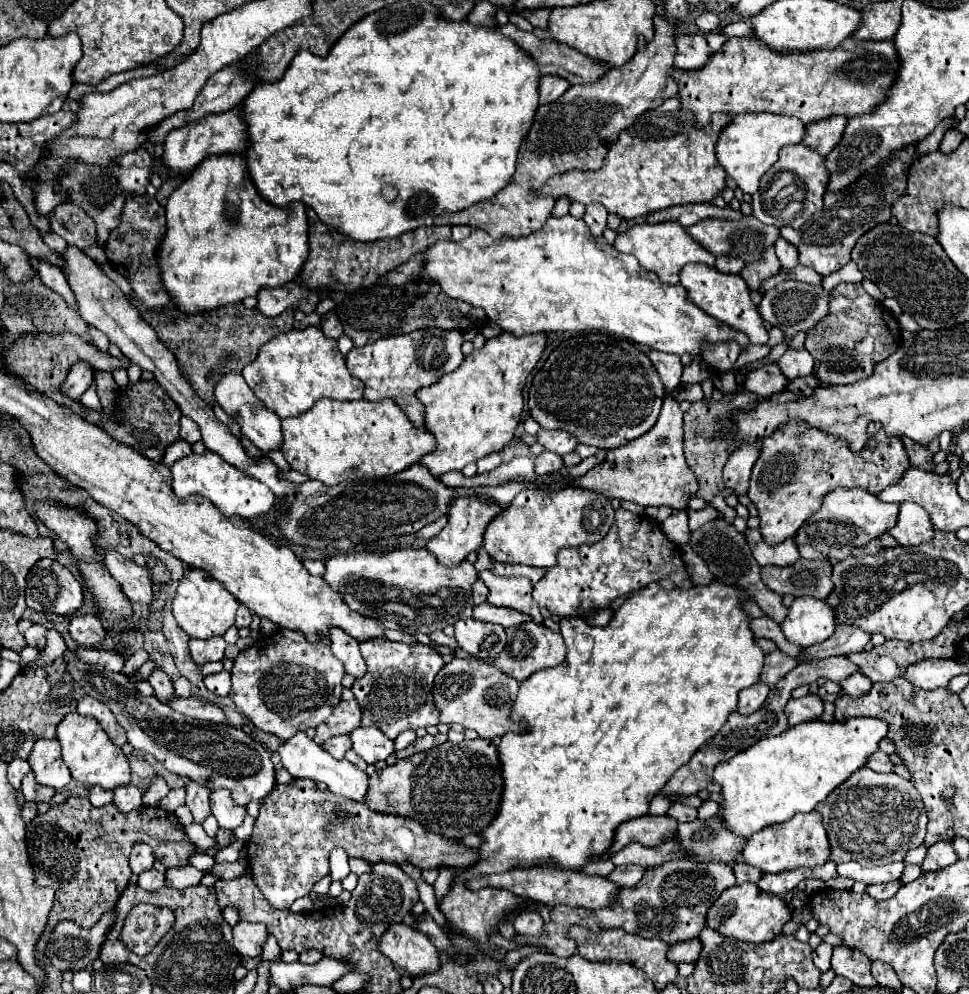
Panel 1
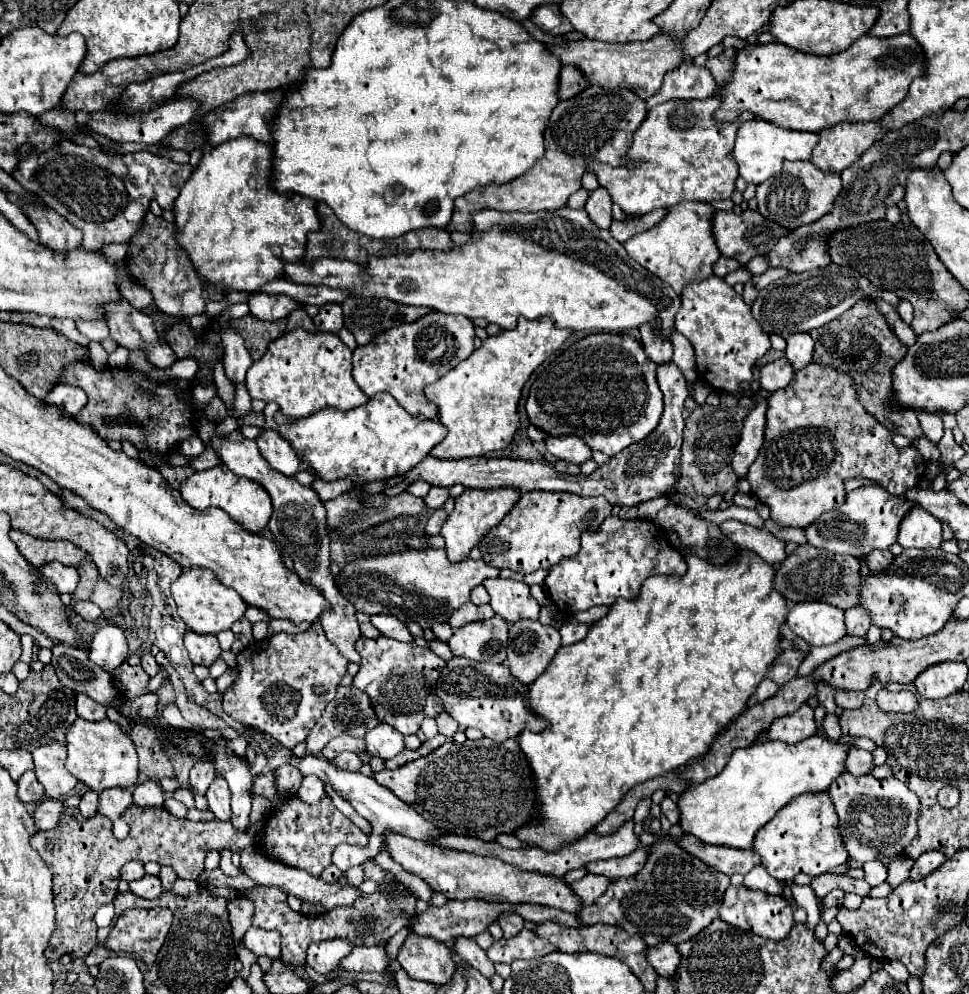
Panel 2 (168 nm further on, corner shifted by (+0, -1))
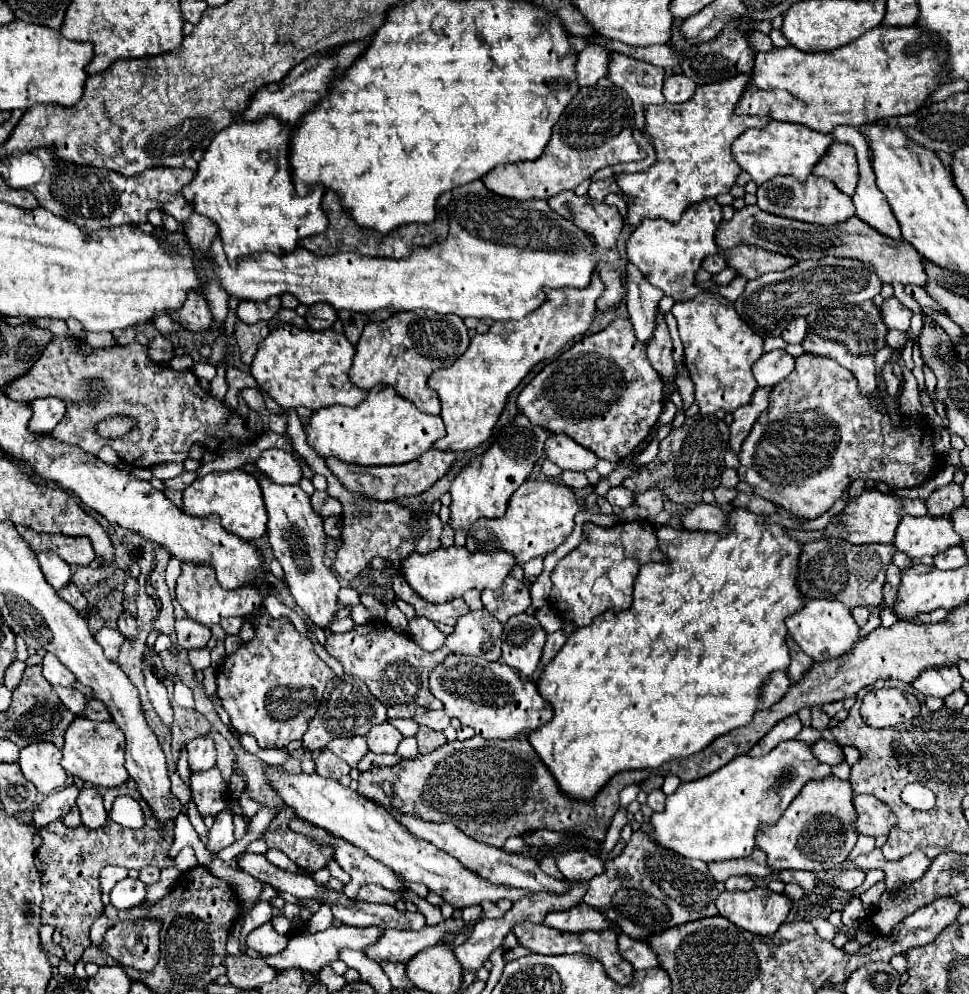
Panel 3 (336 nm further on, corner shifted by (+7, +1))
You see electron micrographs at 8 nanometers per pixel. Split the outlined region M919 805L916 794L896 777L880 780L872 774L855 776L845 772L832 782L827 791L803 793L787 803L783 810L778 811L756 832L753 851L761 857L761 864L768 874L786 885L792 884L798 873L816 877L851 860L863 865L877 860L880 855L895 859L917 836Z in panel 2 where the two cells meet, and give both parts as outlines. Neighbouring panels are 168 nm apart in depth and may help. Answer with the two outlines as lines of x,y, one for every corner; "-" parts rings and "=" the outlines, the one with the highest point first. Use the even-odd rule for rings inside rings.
845,772
827,790
838,814
839,829
850,861
863,865
877,860
880,855
895,859
917,836
920,800
896,777
880,780
872,774
855,776
=
828,790
803,793
787,803
783,810
778,811
756,832
753,851
761,857
761,864
771,877
776,878
777,882
792,884
798,873
816,877
850,863
839,828
838,814

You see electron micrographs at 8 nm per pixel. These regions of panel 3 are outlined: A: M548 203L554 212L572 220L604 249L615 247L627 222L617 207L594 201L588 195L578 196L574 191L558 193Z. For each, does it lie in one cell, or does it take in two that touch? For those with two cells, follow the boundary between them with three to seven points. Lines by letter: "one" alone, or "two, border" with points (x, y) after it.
A: one

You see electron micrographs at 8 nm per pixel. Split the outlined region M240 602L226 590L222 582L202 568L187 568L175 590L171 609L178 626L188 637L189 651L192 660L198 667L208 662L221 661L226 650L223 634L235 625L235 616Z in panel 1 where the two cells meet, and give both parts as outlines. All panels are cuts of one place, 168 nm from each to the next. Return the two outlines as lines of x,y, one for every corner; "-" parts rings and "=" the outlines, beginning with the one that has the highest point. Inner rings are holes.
187,568
175,590
171,609
178,626
189,639
205,639
223,636
226,630
235,625
235,616
240,602
226,590
222,582
202,568
=
214,636
213,638
196,639
188,641
189,651
192,660
198,667
204,666
208,662
221,661
226,650
226,642
223,636

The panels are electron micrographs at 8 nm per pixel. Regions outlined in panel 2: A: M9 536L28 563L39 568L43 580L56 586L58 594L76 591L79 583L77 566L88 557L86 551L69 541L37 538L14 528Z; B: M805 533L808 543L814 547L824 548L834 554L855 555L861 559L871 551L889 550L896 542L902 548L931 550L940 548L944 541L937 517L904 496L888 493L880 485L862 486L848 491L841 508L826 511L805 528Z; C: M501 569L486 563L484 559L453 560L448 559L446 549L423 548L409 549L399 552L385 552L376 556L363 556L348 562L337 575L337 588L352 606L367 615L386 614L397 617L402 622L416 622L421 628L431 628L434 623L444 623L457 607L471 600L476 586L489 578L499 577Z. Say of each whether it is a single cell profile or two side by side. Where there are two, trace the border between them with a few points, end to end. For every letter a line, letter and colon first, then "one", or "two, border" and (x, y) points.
A: two, border (76, 566), (52, 560), (39, 568)
B: two, border (915, 506), (900, 522), (897, 541)
C: one

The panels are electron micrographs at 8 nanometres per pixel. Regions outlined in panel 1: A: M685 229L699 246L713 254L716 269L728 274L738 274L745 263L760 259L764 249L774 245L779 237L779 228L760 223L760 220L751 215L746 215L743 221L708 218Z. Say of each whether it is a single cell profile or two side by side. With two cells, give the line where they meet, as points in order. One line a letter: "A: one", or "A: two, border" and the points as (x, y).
A: two, border (715, 257), (725, 254), (739, 258), (744, 263)

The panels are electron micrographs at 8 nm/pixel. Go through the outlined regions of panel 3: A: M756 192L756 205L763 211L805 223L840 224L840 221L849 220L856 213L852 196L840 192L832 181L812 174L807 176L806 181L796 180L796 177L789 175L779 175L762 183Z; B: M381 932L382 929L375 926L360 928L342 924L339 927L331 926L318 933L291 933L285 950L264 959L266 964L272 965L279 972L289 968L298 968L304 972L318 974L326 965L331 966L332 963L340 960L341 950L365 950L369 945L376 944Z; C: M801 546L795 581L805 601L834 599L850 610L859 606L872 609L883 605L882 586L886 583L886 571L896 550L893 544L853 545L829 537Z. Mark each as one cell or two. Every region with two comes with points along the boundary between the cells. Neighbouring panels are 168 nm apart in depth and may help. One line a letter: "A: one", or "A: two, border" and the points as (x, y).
A: one
B: one
C: one

